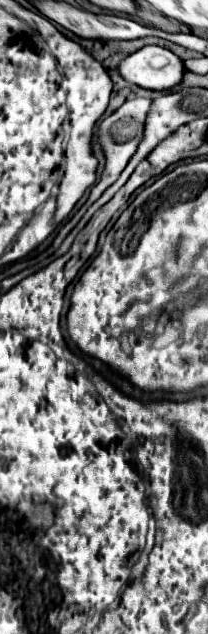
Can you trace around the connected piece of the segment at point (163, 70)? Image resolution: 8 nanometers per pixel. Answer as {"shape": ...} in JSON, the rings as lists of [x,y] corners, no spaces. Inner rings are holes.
{"shape":[[[143,47],[121,61],[119,73],[123,79],[153,91],[169,91],[183,83],[185,63],[175,53],[163,47]]]}

